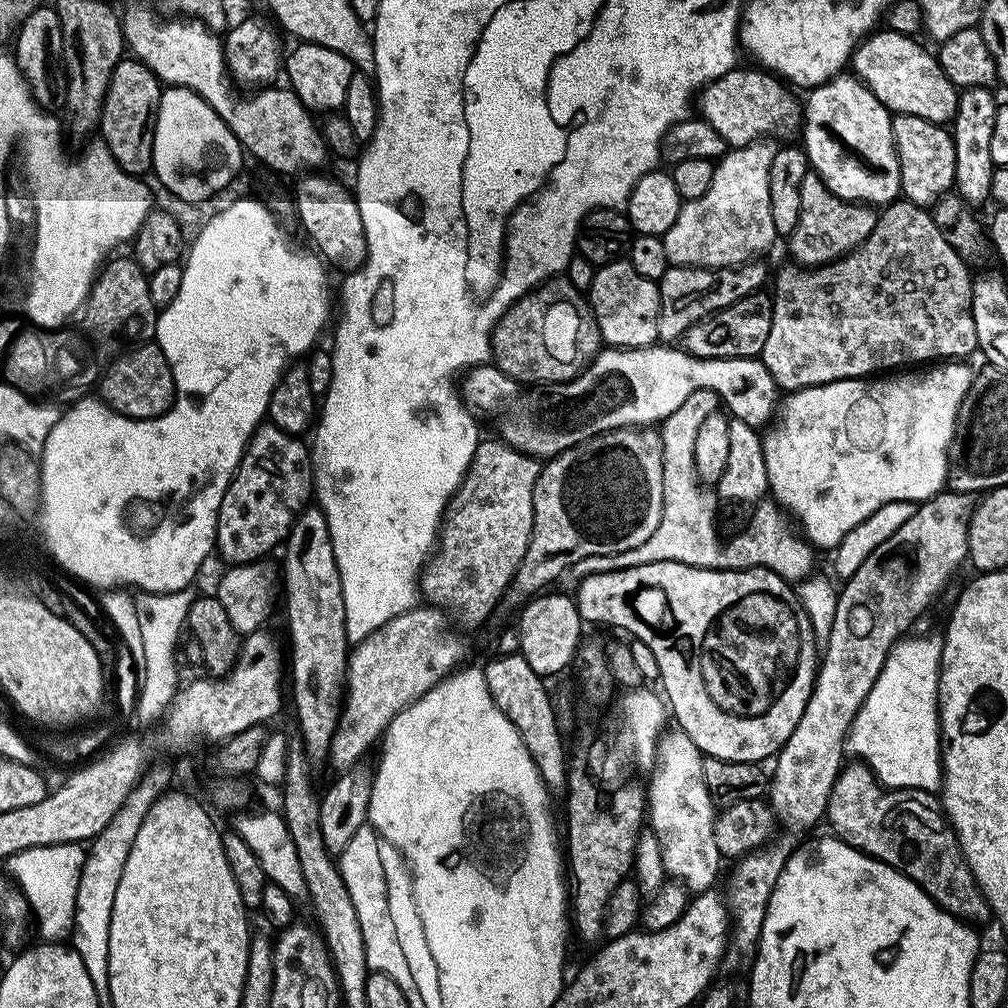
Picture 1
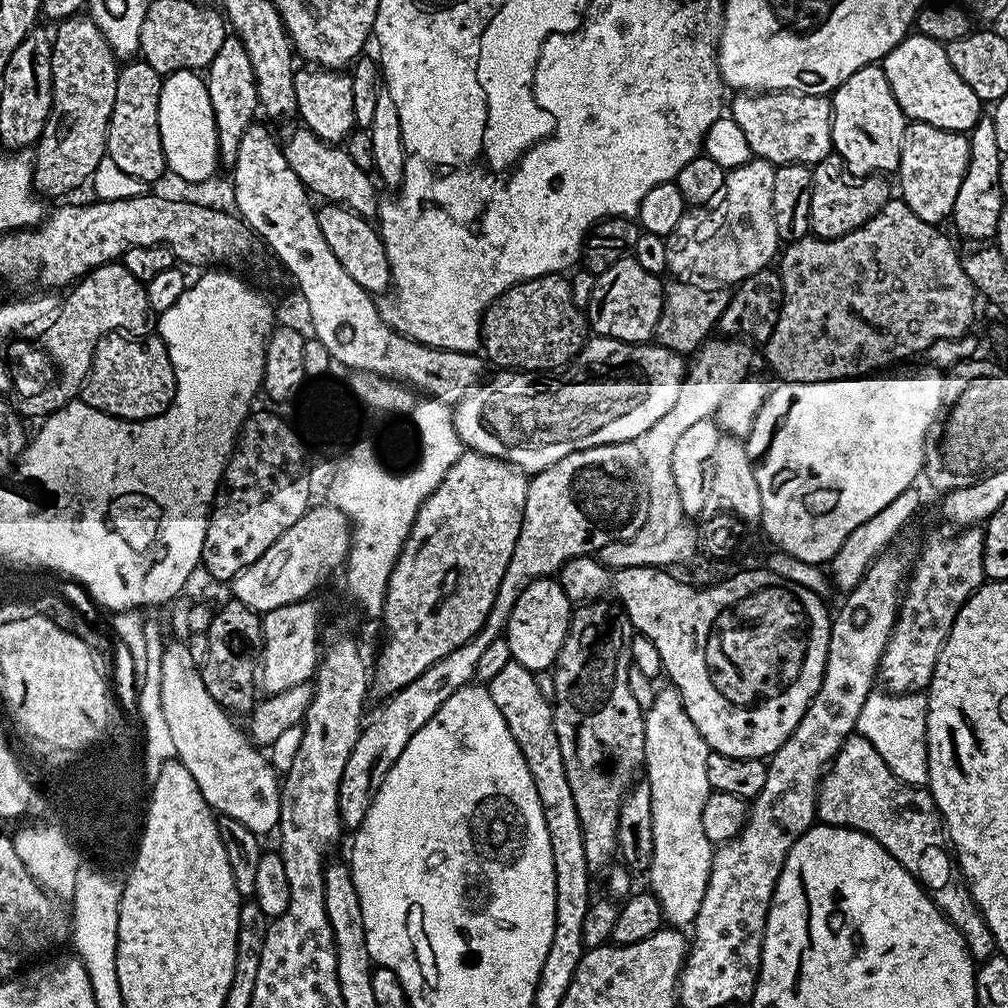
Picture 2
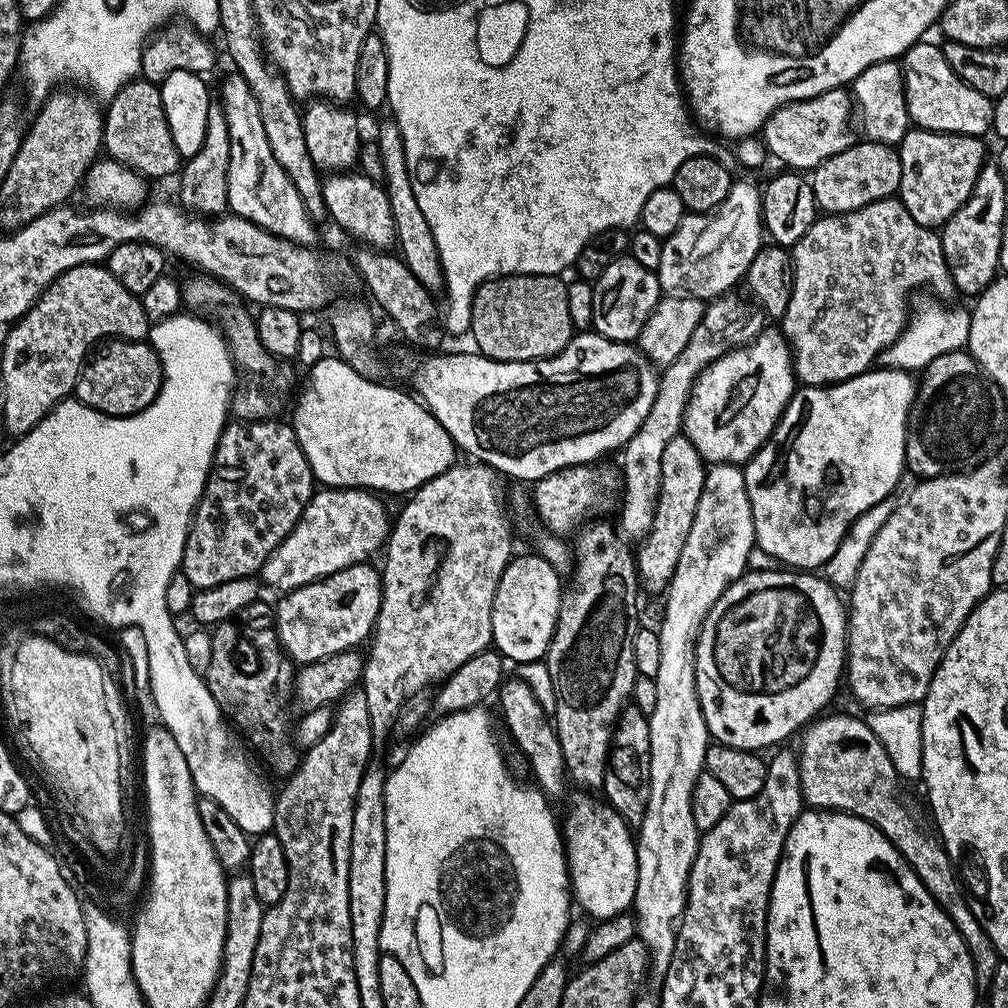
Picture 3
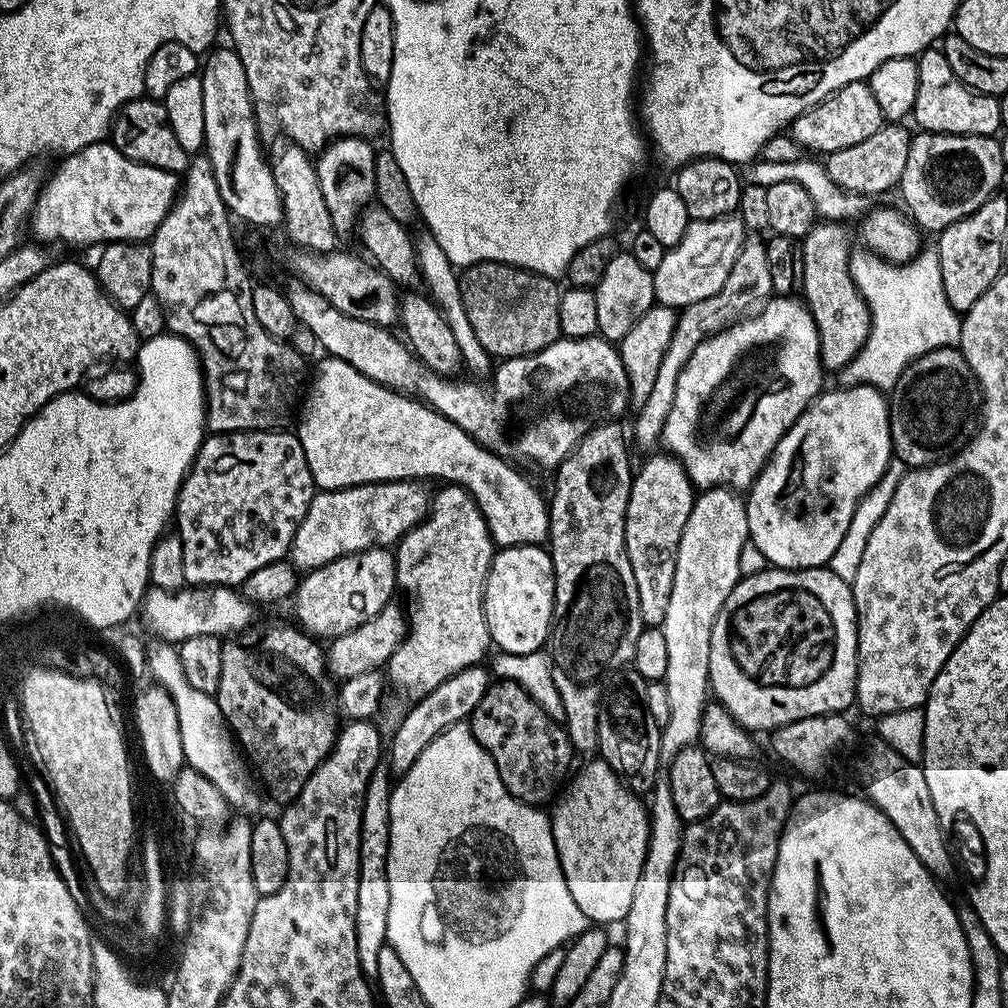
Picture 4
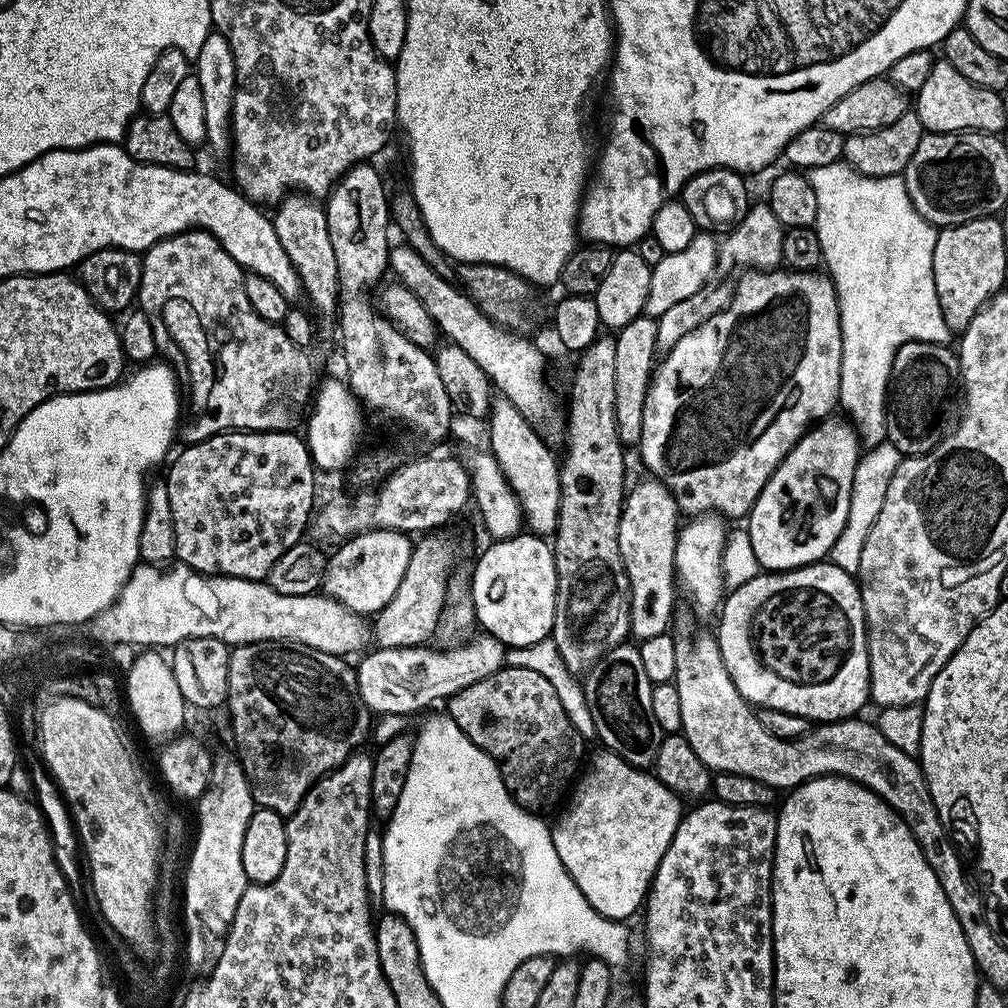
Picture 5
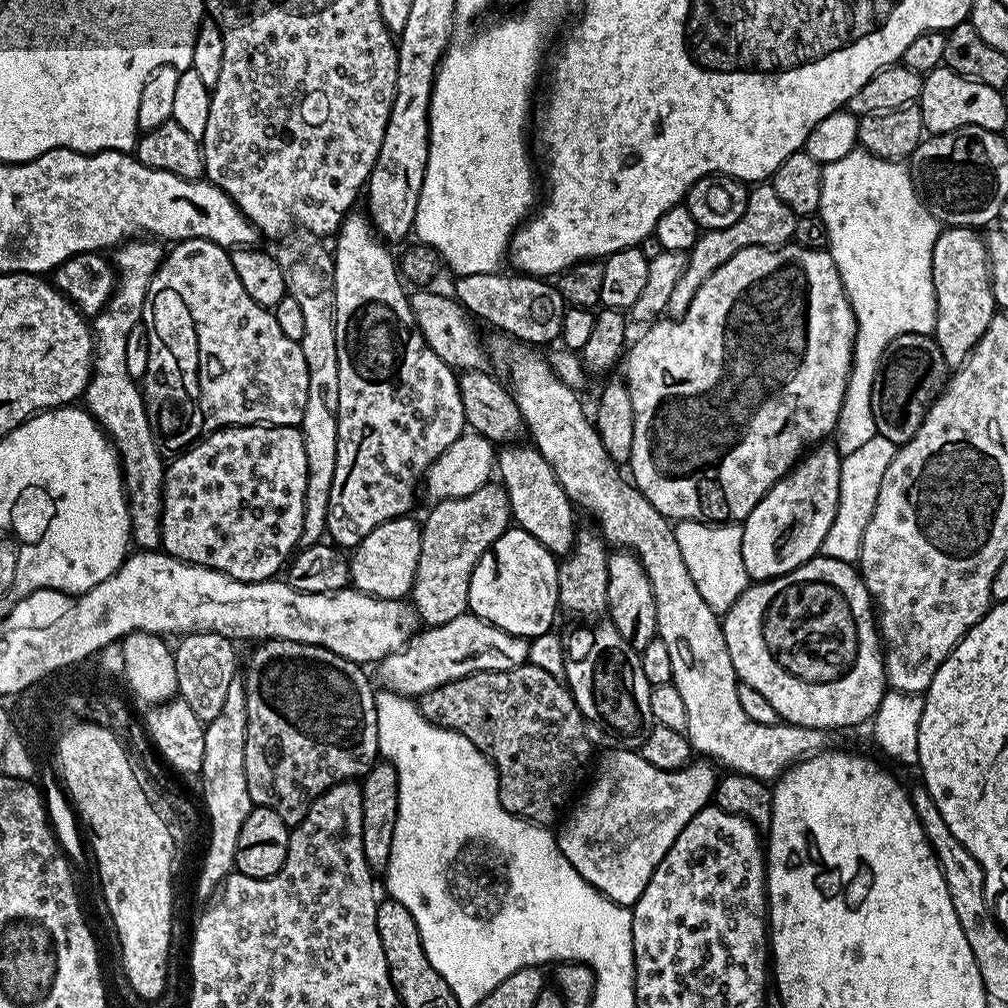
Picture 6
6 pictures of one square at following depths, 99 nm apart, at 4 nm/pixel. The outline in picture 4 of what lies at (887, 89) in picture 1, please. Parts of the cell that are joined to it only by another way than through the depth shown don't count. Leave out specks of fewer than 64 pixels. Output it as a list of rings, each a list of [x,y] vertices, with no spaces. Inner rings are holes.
[[[929,46],[919,53],[918,94],[912,107],[914,120],[925,132],[949,132],[952,136],[996,136],[1001,131],[1000,101],[994,96],[983,96],[966,87],[950,70],[943,51]]]

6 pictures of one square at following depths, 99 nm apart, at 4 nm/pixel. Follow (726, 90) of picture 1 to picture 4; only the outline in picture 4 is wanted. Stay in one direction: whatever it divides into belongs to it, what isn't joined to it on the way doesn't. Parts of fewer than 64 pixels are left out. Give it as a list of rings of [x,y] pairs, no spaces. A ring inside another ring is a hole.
[[[855,80],[793,120],[790,135],[801,149],[808,151],[809,148],[812,154],[827,154],[834,150],[846,150],[846,146],[855,146],[870,138],[870,134],[874,134],[874,130],[885,122],[882,106],[878,106],[878,98],[874,98],[874,90],[870,90],[867,80]]]

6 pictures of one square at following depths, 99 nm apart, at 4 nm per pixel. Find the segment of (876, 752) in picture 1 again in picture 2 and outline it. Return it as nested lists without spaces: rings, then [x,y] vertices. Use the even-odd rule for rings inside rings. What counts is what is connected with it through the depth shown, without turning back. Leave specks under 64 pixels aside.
[[[873,691],[862,706],[856,732],[865,736],[882,756],[897,780],[913,786],[928,782],[928,698],[924,694],[889,694]]]

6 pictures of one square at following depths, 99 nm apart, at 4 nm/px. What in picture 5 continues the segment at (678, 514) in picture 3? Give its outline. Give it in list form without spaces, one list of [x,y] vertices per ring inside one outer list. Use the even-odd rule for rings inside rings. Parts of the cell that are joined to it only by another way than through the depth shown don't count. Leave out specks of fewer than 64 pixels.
[[[647,479],[627,489],[618,526],[618,550],[628,579],[630,633],[637,641],[658,638],[658,634],[669,631],[672,606],[678,594],[674,573],[676,534],[682,524],[682,513],[661,480]]]

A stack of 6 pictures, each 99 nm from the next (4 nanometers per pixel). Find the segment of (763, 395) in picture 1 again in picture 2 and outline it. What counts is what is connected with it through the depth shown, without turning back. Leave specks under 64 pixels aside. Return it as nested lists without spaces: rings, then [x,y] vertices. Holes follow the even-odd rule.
[[[593,335],[571,363],[555,374],[497,371],[493,380],[488,378],[477,384],[452,408],[452,421],[465,449],[505,460],[525,474],[535,474],[578,450],[639,441],[640,436],[646,434],[646,430],[650,430],[670,406],[674,406],[685,371],[685,357],[668,348],[651,343],[627,344]]]

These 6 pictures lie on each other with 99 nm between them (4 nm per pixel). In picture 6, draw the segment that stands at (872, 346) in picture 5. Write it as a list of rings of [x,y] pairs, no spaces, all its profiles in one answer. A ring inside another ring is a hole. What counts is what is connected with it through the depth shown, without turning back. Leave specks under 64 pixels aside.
[[[857,150],[846,154],[846,158],[838,158],[838,162],[823,165],[823,169],[822,198],[818,214],[828,235],[826,251],[834,258],[834,266],[838,266],[842,286],[856,319],[852,369],[846,382],[846,394],[842,398],[834,433],[834,447],[841,457],[846,458],[878,434],[872,405],[874,378],[890,342],[894,342],[894,338],[902,334],[917,332],[927,336],[935,330],[936,302],[934,282],[931,280],[931,255],[942,225],[921,202],[907,163],[878,158],[869,152]]]

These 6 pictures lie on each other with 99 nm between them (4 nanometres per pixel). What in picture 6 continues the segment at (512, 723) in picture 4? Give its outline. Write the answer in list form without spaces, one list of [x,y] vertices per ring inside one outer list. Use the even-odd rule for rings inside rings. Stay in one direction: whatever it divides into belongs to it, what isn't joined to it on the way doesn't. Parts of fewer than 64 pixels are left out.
[[[527,663],[509,672],[475,672],[461,680],[446,682],[446,686],[438,686],[434,690],[427,692],[426,695],[419,697],[418,707],[431,724],[436,724],[440,728],[448,728],[451,732],[462,734],[481,754],[487,756],[495,764],[496,776],[500,779],[500,801],[502,802],[502,806],[510,814],[520,816],[523,820],[531,820],[533,824],[541,826],[552,826],[552,823],[560,815],[561,819],[569,811],[574,797],[581,791],[582,785],[585,783],[584,775],[588,772],[588,763],[592,760],[594,746],[587,740],[586,730],[584,729],[586,723],[584,715],[581,714],[580,707],[574,702],[567,683],[561,677],[547,673],[546,670],[542,670],[534,664]]]

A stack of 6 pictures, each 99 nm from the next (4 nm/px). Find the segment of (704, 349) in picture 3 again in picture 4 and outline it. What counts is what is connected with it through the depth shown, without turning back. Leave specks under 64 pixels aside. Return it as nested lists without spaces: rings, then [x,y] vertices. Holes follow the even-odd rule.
[[[749,235],[744,241],[742,250],[730,270],[730,278],[710,298],[702,298],[702,302],[694,302],[677,315],[674,334],[666,346],[666,354],[662,354],[662,362],[658,365],[658,375],[654,381],[654,390],[650,390],[650,398],[638,409],[636,425],[630,428],[630,436],[640,448],[652,448],[661,443],[664,434],[666,414],[670,414],[670,406],[674,406],[674,390],[678,386],[678,374],[682,374],[682,366],[690,360],[690,354],[698,350],[698,346],[706,337],[715,332],[729,328],[745,315],[744,312],[751,304],[759,305],[773,295],[770,282],[770,262],[768,261],[768,245],[762,239]]]

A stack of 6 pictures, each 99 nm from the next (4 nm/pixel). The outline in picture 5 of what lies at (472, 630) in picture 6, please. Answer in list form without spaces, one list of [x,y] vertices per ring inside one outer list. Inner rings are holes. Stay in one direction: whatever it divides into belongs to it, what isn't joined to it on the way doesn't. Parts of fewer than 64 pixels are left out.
[[[473,634],[451,646],[432,647],[377,647],[376,652],[369,651],[359,657],[360,664],[355,665],[358,690],[369,712],[385,712],[388,716],[408,716],[411,712],[420,712],[435,700],[447,701],[448,697],[466,690],[466,686],[492,676],[506,664],[506,645],[487,634]]]

